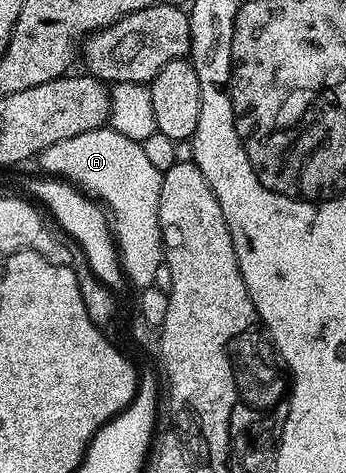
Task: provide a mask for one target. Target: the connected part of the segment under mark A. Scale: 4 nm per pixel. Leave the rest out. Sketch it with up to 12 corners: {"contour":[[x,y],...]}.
{"contour":[[105,124],[35,155],[103,203],[125,279],[152,285],[156,236],[136,238],[138,144]]}

